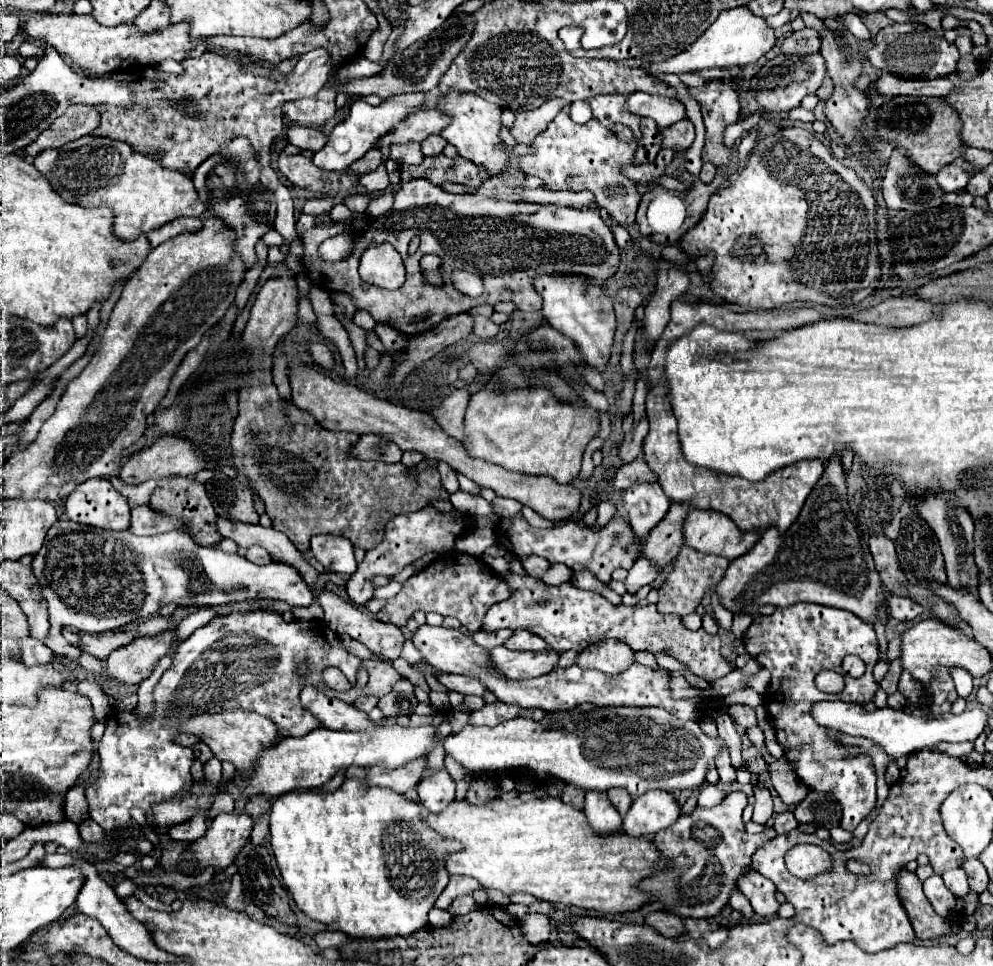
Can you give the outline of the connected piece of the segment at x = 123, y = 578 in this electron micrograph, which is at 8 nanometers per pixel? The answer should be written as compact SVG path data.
M57 521L47 531L43 547L33 557L31 567L49 609L49 649L55 655L70 660L77 659L81 650L69 644L61 635L63 627L77 627L81 633L91 635L115 631L127 623L155 615L163 605L169 603L175 603L177 607L213 609L227 609L251 599L281 599L287 601L289 607L309 607L313 603L313 593L309 591L305 581L301 581L301 575L293 567L281 563L253 565L237 553L229 555L215 547L201 547L179 529L149 537L137 537L127 531L105 531L75 521Z

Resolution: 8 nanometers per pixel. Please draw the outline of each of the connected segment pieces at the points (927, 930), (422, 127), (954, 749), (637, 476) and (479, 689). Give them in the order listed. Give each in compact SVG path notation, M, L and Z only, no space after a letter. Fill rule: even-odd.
M901 869L901 875L897 877L897 887L899 887L901 903L905 905L911 925L915 929L915 935L919 939L933 941L947 933L961 931L961 917L951 917L951 919L943 921L943 917L939 917L935 913L935 909L931 907L931 903L925 897L921 881L915 873Z
M421 109L405 117L393 131L385 133L375 141L375 149L405 145L405 143L421 143L433 133L439 133L445 127L445 113L441 109Z
M965 741L965 743L945 743L945 745L935 745L933 749L941 749L943 753L949 753L951 757L963 757L963 755L969 755L973 751L973 741Z
M635 459L617 469L617 473L613 477L613 487L617 491L625 491L627 487L631 487L635 483L643 483L643 481L657 481L657 475L651 473L645 459Z
M445 673L445 677L439 677L439 681L451 689L451 691L457 691L457 693L463 693L463 695L477 695L477 697L483 697L487 693L487 687L473 679L473 677L467 677L467 675L449 675Z

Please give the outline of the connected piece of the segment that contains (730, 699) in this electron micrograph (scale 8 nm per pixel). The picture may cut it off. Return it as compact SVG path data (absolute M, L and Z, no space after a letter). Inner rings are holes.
M745 688L741 690L734 691L733 693L727 695L724 698L726 704L745 704L749 705L752 708L756 708L759 705L763 704L762 696L752 688Z

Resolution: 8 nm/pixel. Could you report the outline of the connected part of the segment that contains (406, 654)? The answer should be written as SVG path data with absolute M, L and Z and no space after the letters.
M406 639L403 645L401 657L405 658L410 664L423 661L423 656L419 653L418 649L413 645L410 639Z

